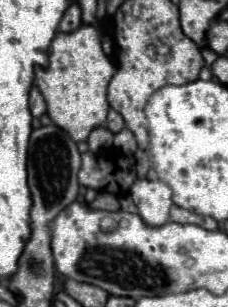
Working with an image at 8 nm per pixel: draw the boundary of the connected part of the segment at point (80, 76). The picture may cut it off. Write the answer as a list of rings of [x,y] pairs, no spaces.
[[[83,24],[79,30],[75,30],[71,34],[57,32],[57,36],[49,48],[49,66],[35,70],[35,84],[47,102],[47,114],[53,120],[53,124],[59,126],[61,130],[65,130],[75,142],[85,142],[87,136],[91,134],[91,130],[105,126],[105,122],[107,122],[107,112],[109,112],[107,86],[109,86],[109,80],[113,78],[113,74],[115,74],[115,66],[101,50],[99,32],[95,30],[95,26]]]

